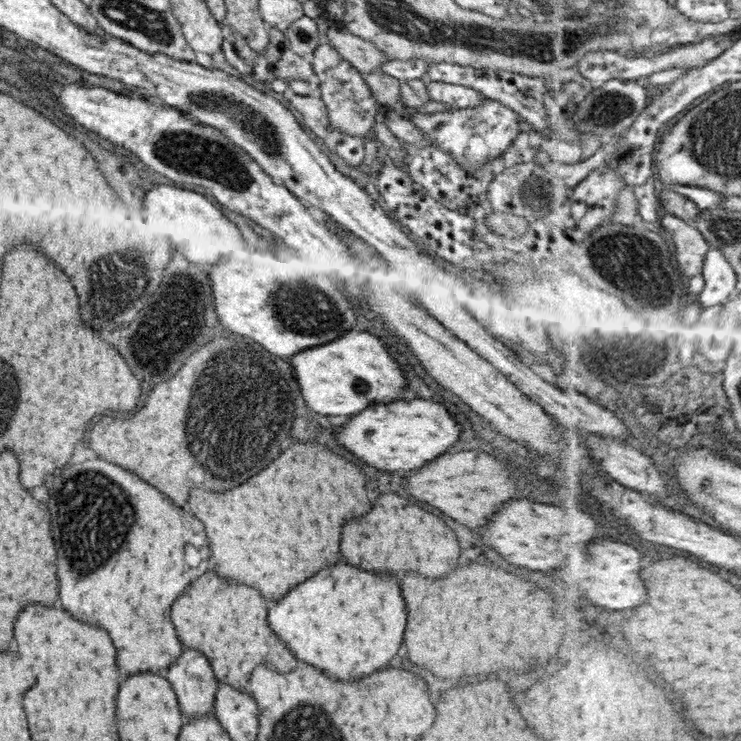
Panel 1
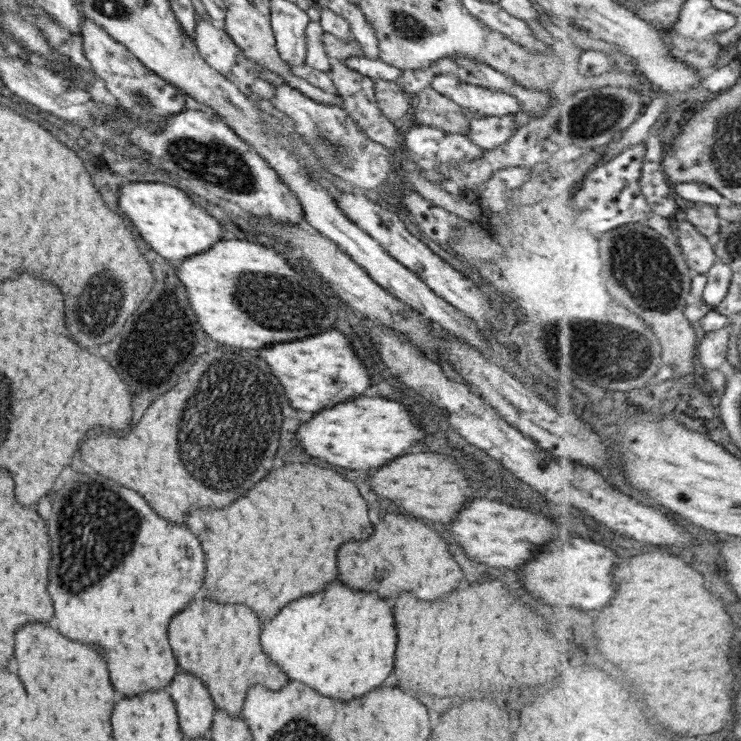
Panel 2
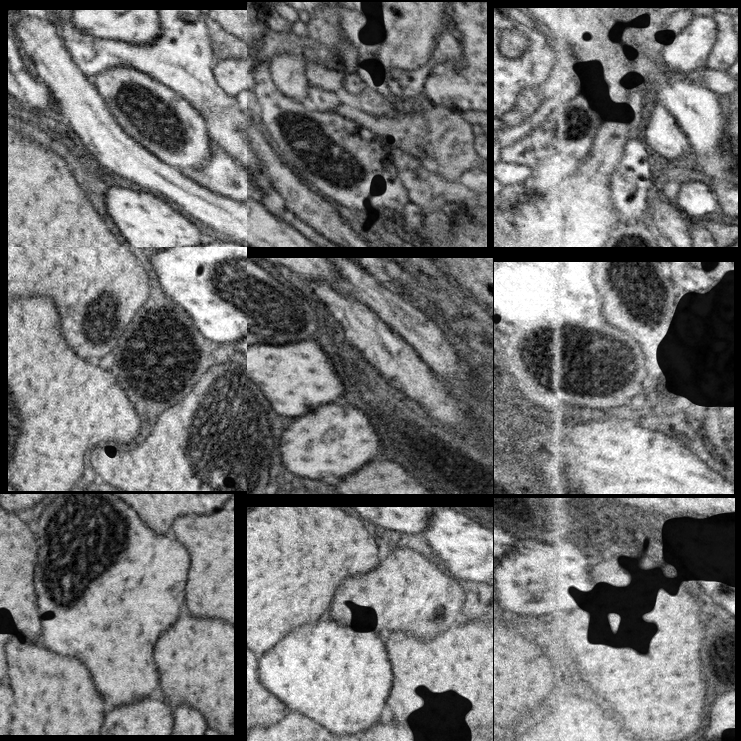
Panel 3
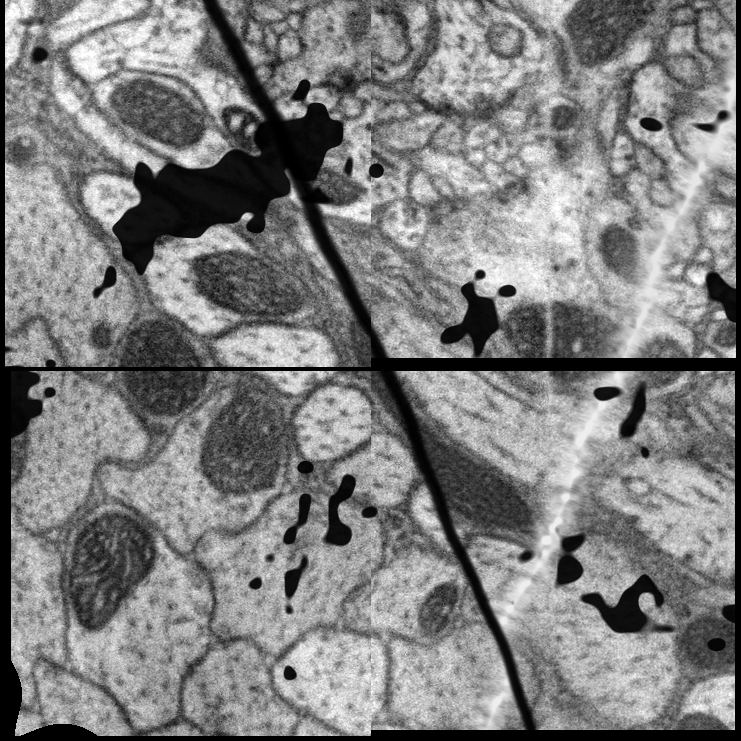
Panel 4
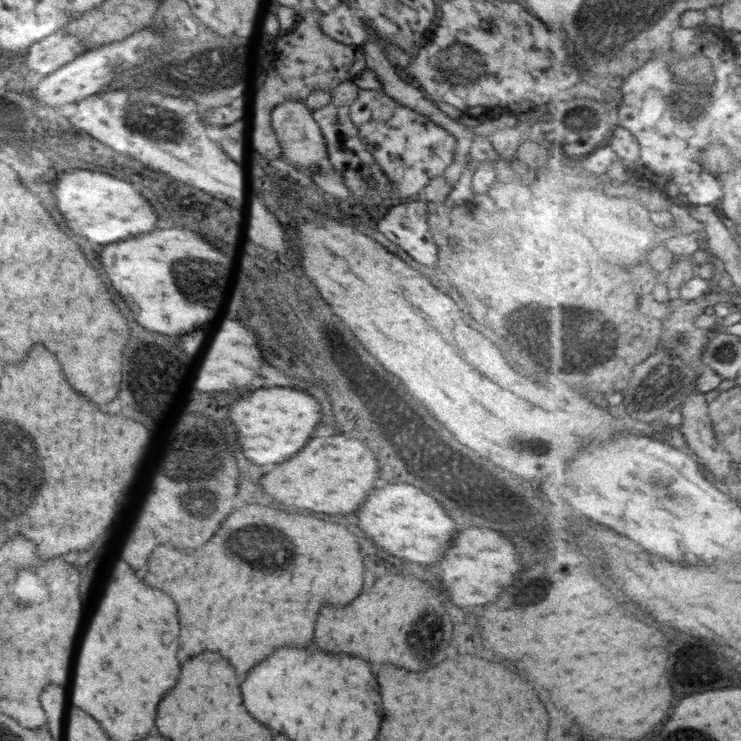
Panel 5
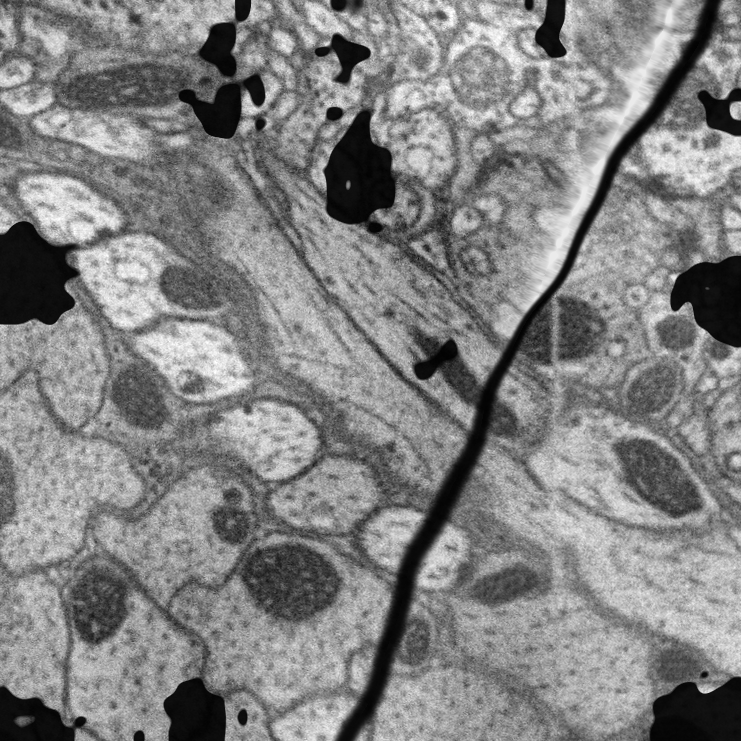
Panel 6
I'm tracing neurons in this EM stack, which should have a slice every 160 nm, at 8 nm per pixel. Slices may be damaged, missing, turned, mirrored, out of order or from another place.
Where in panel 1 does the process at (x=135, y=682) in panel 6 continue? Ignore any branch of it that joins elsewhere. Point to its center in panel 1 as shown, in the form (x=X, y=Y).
(x=124, y=553)

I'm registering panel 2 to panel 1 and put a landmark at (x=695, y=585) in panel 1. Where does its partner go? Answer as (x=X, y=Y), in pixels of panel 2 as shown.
(x=689, y=584)

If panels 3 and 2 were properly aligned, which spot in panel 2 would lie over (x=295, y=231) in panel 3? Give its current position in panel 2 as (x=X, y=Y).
(x=303, y=230)

